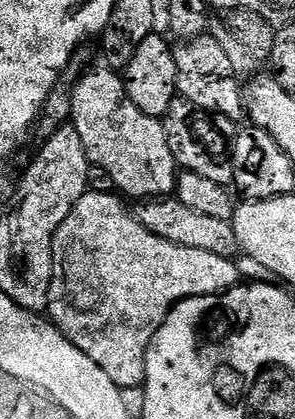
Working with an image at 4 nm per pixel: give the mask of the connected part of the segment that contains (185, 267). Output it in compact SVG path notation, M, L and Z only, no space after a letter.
M91 190L75 201L71 213L67 213L67 221L59 225L53 238L55 282L47 308L53 326L83 349L83 353L87 353L87 357L91 357L91 361L95 361L119 388L144 384L147 349L176 303L204 295L219 295L242 282L234 260L215 257L215 253L203 249L187 249L151 233L132 210L125 208L124 202L126 200L120 194Z

